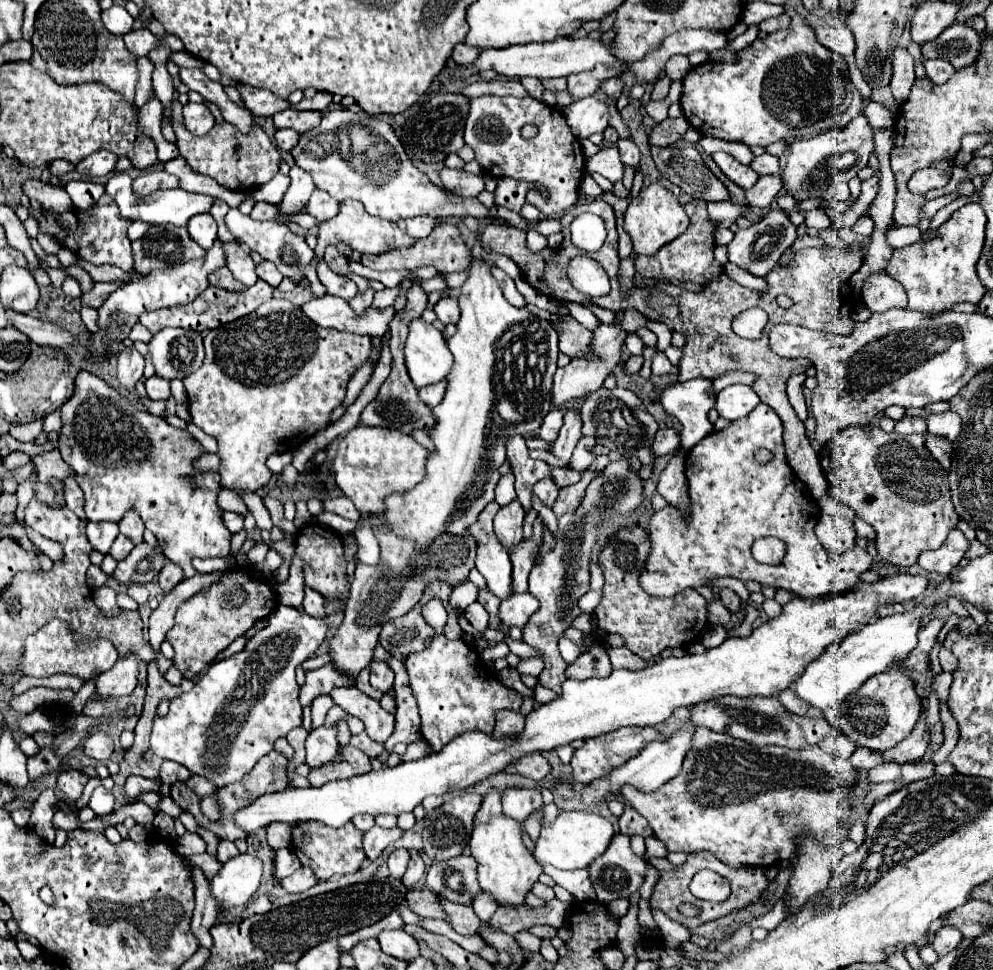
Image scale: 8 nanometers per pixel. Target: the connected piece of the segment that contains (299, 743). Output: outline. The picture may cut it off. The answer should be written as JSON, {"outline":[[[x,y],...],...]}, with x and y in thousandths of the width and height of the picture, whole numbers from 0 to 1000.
{"outline":[[[297,749],[291,758],[289,758],[289,764],[291,768],[297,772],[297,782],[291,787],[289,791],[289,801],[293,803],[297,799],[297,791],[303,789],[307,785],[307,762],[309,762],[309,754],[305,749]]]}

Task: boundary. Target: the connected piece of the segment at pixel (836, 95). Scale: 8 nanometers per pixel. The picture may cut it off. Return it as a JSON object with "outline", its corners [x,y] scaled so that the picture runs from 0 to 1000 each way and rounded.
{"outline":[[[793,7],[791,13],[797,18],[797,26],[793,30],[776,34],[770,42],[760,40],[754,48],[742,55],[742,61],[738,65],[712,63],[696,69],[688,79],[686,112],[696,131],[706,139],[770,152],[780,145],[799,147],[825,139],[827,135],[851,131],[859,121],[867,116],[869,102],[855,81],[851,61],[829,48],[823,42],[815,22],[799,7]]]}

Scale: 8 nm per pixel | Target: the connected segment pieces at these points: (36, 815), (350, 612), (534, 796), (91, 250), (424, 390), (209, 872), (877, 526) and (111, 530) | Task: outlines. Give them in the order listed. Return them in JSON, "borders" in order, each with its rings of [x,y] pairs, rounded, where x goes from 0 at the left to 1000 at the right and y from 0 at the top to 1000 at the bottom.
{"borders":[[[[45,813],[37,822],[33,836],[31,836],[29,851],[47,869],[55,867],[55,853],[53,853],[53,830],[55,828],[57,828],[57,822],[55,822],[54,813]]],[[[378,543],[378,554],[384,564],[382,580],[376,585],[366,580],[360,582],[353,599],[353,615],[347,622],[345,642],[331,665],[335,686],[349,696],[360,696],[368,686],[374,684],[384,646],[392,638],[404,636],[416,628],[426,615],[426,609],[432,605],[432,599],[448,599],[454,605],[462,605],[472,599],[472,589],[478,585],[480,560],[472,552],[444,549],[430,562],[420,562],[414,556],[400,554],[386,543]]],[[[511,813],[507,818],[507,838],[513,840],[515,844],[527,848],[539,834],[543,834],[547,830],[545,818],[543,813]]],[[[106,199],[94,213],[88,218],[65,218],[65,220],[51,220],[51,218],[35,218],[29,211],[29,204],[21,202],[21,210],[29,215],[29,222],[37,226],[39,238],[51,242],[57,246],[61,253],[78,261],[82,267],[94,271],[94,273],[116,273],[124,279],[134,277],[134,259],[132,259],[132,248],[128,244],[128,234],[130,226],[122,224],[116,207]]],[[[442,393],[442,395],[436,395],[436,397],[430,397],[430,399],[424,399],[422,401],[422,409],[424,413],[428,413],[432,420],[440,420],[448,407],[448,401],[450,401],[450,393]]],[[[210,879],[194,881],[194,886],[190,886],[190,888],[192,888],[194,892],[198,892],[210,907],[215,906],[215,904],[217,904],[217,900],[223,896],[223,890],[221,890],[217,884],[212,884]]],[[[879,436],[859,438],[829,461],[827,481],[835,498],[835,511],[857,523],[863,533],[881,545],[881,564],[887,576],[903,585],[915,585],[923,580],[923,574],[930,568],[946,566],[952,560],[956,547],[966,539],[966,531],[962,529],[956,510],[954,486],[932,463],[932,448],[905,448],[901,444],[891,446],[885,438]]],[[[90,539],[88,541],[88,554],[90,554],[92,564],[104,572],[108,572],[118,552],[120,552],[118,539]]]]}

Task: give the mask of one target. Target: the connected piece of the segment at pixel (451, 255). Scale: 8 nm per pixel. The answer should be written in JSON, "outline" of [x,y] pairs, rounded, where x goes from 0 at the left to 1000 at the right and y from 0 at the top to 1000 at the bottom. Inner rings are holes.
{"outline":[[[442,230],[442,232],[438,232],[438,236],[434,238],[432,244],[418,248],[414,255],[390,259],[384,263],[364,263],[364,271],[368,275],[380,277],[380,279],[390,279],[390,277],[412,277],[412,279],[416,279],[416,277],[426,275],[426,273],[436,273],[444,281],[456,281],[456,279],[466,279],[472,275],[474,257],[468,253],[468,248],[464,246],[464,240],[458,232]]]}

